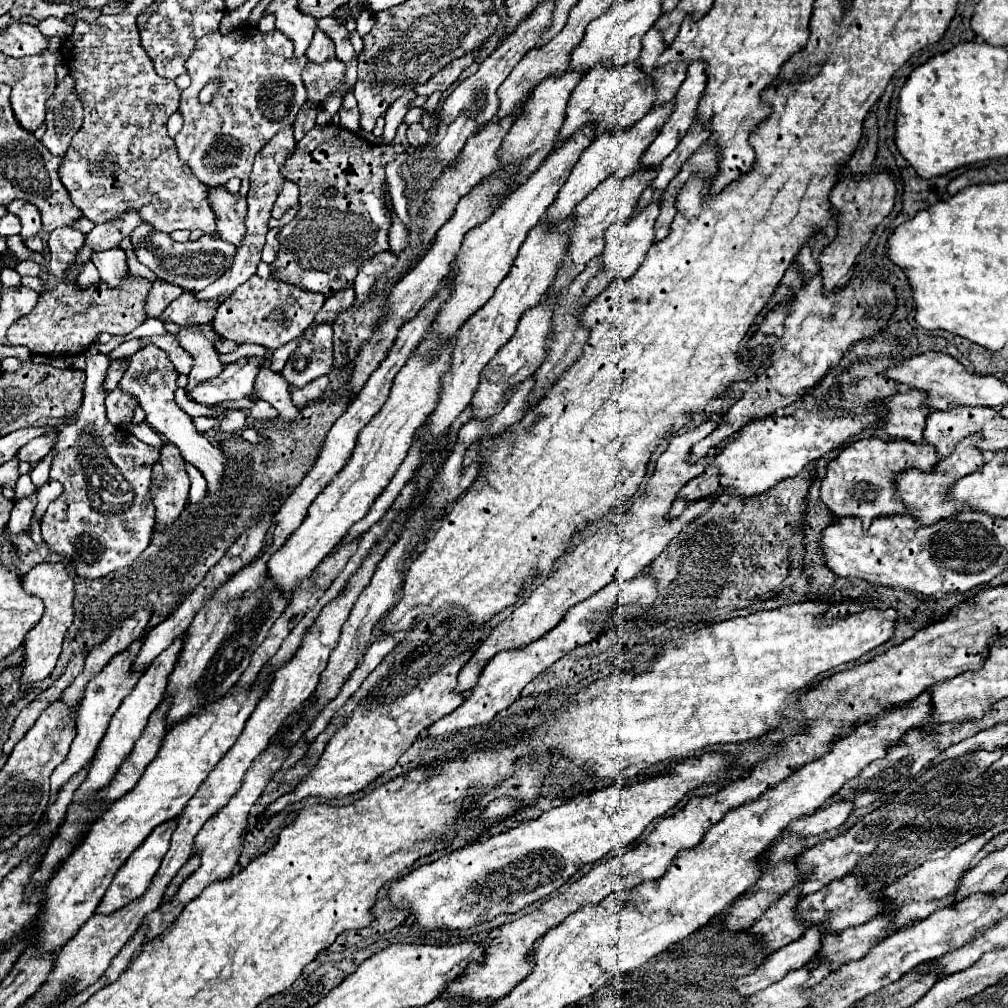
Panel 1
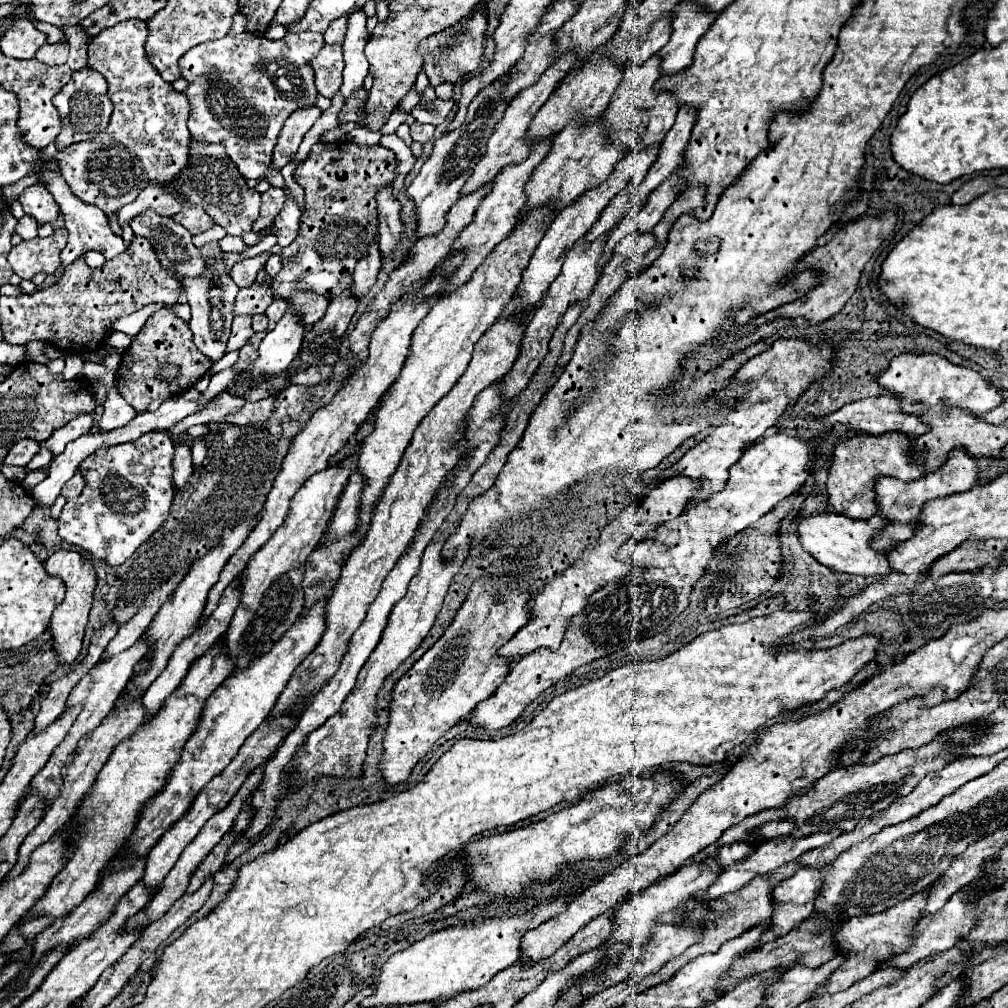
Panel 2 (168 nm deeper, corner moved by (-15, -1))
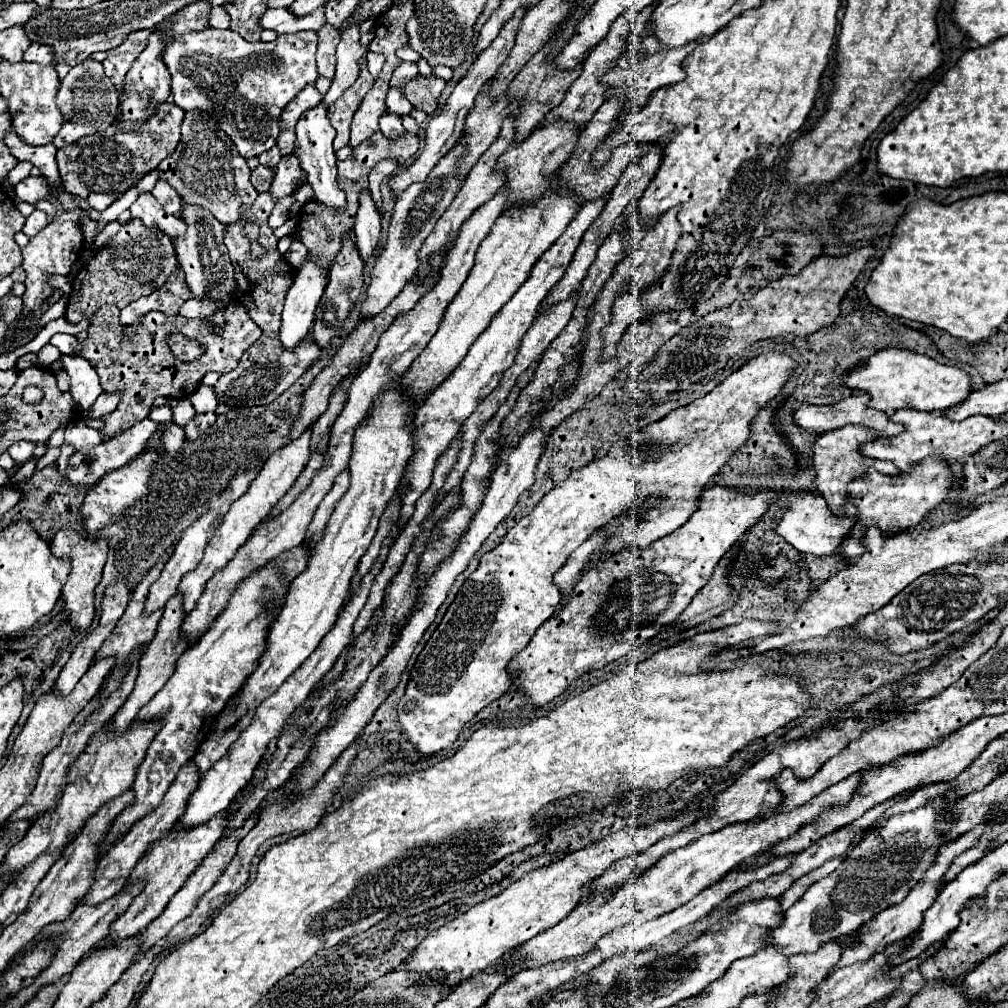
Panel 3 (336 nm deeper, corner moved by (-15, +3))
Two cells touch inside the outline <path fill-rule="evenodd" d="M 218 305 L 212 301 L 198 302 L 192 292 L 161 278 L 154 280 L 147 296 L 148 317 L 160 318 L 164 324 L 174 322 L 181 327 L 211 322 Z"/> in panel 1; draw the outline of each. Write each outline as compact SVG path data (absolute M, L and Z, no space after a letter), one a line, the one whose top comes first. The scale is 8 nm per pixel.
M156 278L147 296L148 317L159 318L159 314L164 311L165 307L168 307L168 303L178 298L182 292L184 292L184 289L181 286Z
M184 290L178 298L168 303L164 311L159 314L164 324L174 322L178 326L186 327L209 323L216 315L219 303L212 301L203 303L194 299L192 292Z

